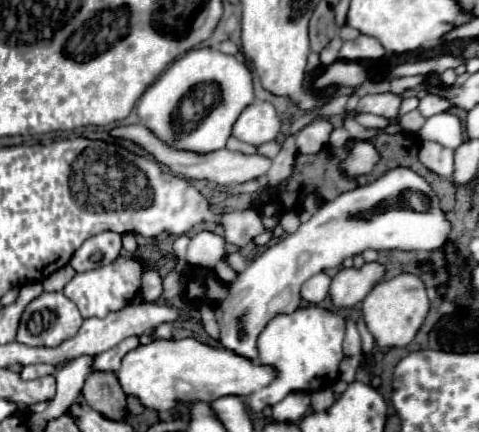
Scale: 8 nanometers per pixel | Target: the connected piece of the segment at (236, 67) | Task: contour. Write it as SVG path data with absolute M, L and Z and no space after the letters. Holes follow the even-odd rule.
M202 47L202 49L192 49L184 57L174 61L168 67L168 71L152 87L148 87L148 91L140 97L136 111L138 111L140 119L146 121L146 127L152 129L170 147L196 151L196 153L210 153L210 151L222 149L226 145L226 139L230 137L234 121L238 119L242 109L246 105L250 105L252 101L254 101L254 89L252 89L252 73L248 71L248 67L242 61L238 61L234 55L226 55L226 53ZM198 83L218 83L220 97L216 99L216 103L212 105L208 115L204 119L200 119L200 123L196 125L194 131L176 133L172 127L174 111L178 109L180 101Z

